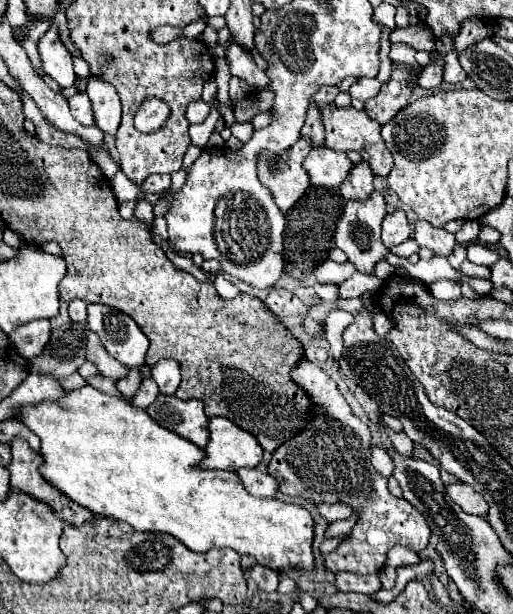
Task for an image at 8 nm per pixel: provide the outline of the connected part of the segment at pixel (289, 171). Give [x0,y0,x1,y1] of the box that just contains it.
[258,139,310,213]

